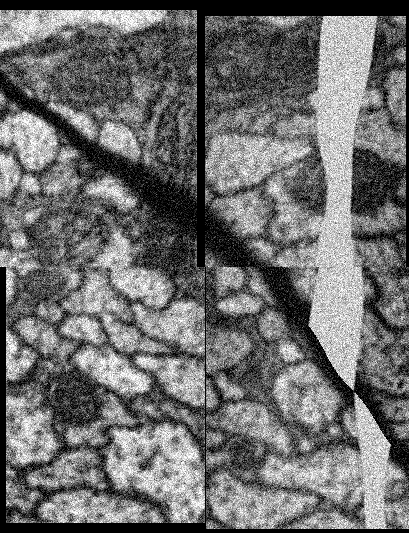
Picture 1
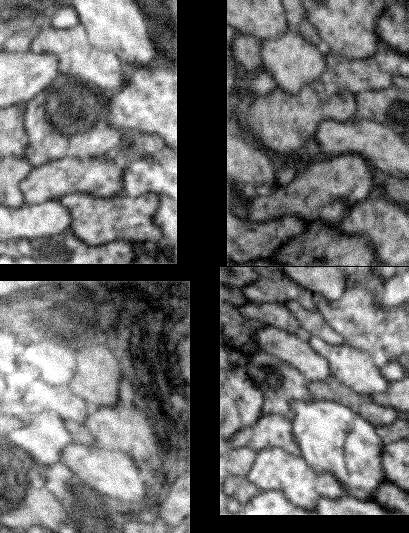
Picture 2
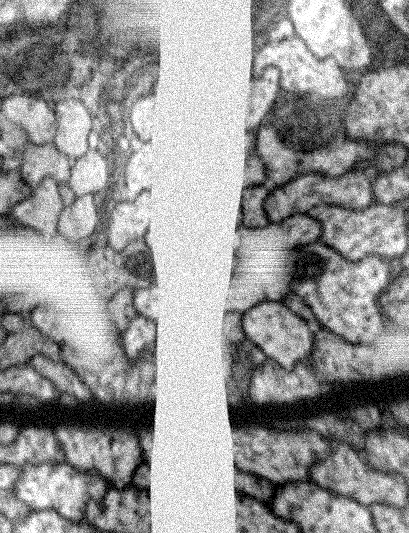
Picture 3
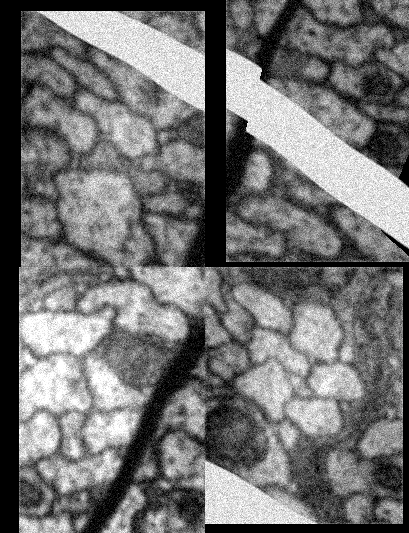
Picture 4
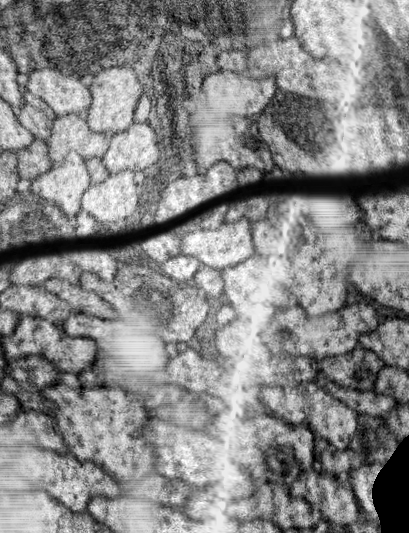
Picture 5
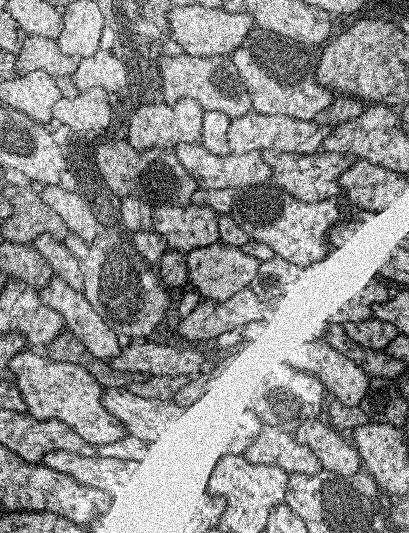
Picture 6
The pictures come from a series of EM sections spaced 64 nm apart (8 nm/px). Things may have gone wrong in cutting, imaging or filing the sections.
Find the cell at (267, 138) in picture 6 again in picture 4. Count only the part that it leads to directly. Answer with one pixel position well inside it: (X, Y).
(126, 428)

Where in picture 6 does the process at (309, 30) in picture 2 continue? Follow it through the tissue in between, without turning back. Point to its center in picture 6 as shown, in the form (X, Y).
(262, 253)

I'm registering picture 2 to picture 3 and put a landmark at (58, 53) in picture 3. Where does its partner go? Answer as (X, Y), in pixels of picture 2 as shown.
(84, 306)

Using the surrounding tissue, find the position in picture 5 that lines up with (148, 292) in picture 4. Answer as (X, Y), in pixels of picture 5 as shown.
(312, 51)

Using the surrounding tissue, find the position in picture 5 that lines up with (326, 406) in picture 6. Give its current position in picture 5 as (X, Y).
(315, 452)

